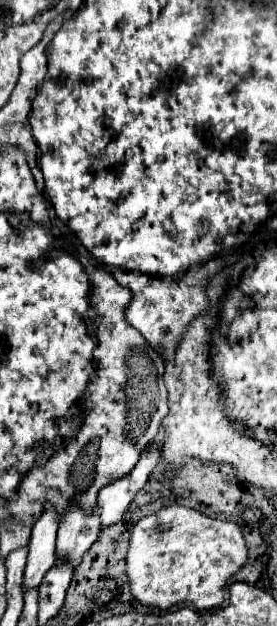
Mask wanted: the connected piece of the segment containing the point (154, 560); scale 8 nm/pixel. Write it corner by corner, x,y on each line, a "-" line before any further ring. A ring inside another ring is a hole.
168,506
134,524
130,548
126,554
126,576
134,600
146,608
152,606
164,610
174,604
192,604
198,610
208,610
222,604
228,580
232,578
232,574
246,566
246,560
248,548
238,524
208,518
206,514
186,506

